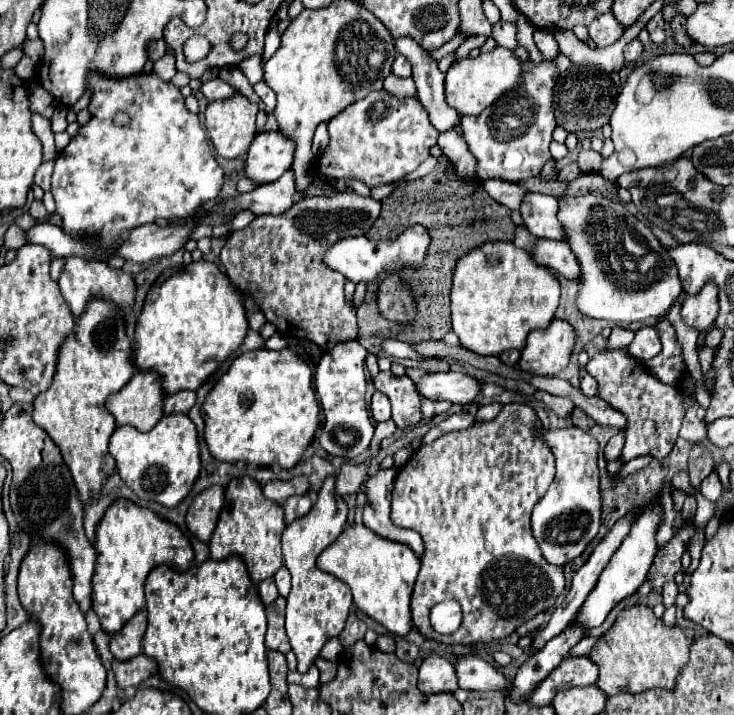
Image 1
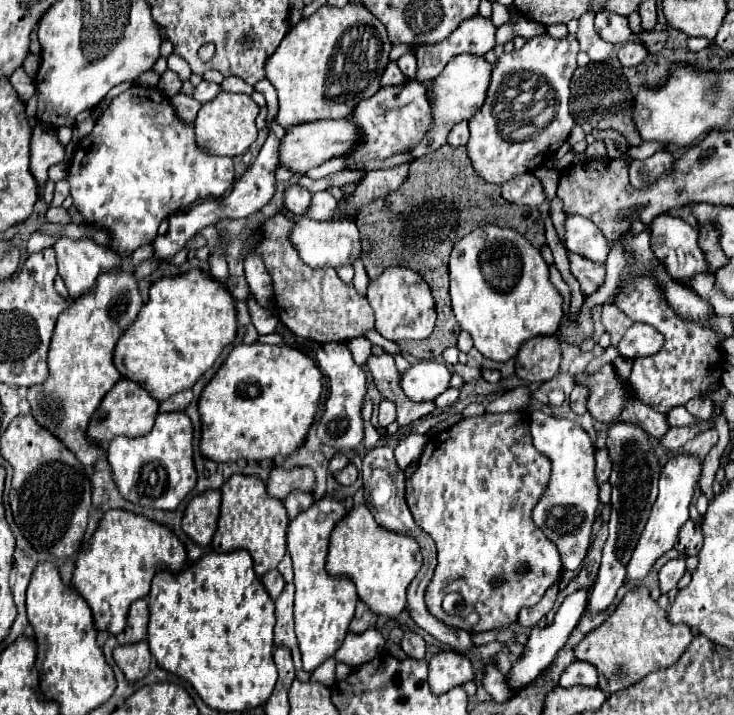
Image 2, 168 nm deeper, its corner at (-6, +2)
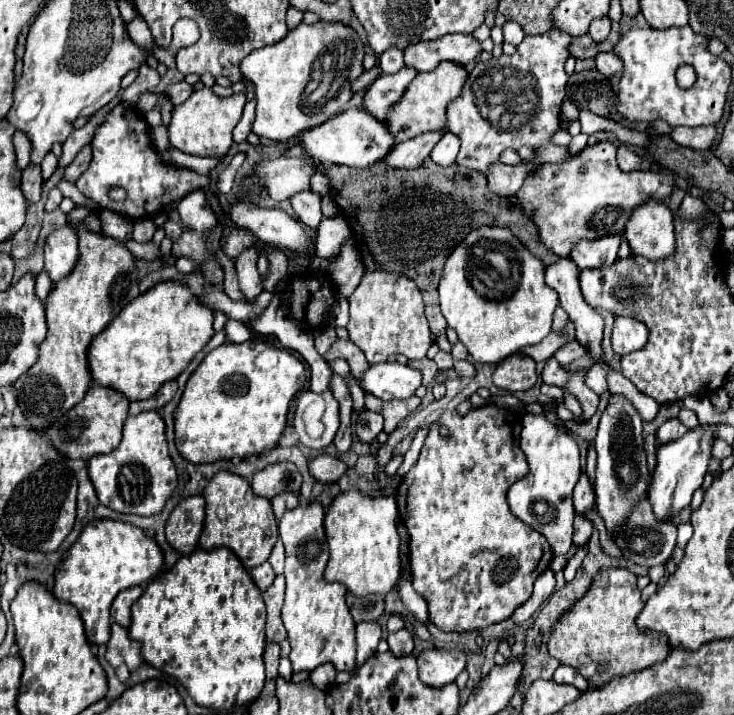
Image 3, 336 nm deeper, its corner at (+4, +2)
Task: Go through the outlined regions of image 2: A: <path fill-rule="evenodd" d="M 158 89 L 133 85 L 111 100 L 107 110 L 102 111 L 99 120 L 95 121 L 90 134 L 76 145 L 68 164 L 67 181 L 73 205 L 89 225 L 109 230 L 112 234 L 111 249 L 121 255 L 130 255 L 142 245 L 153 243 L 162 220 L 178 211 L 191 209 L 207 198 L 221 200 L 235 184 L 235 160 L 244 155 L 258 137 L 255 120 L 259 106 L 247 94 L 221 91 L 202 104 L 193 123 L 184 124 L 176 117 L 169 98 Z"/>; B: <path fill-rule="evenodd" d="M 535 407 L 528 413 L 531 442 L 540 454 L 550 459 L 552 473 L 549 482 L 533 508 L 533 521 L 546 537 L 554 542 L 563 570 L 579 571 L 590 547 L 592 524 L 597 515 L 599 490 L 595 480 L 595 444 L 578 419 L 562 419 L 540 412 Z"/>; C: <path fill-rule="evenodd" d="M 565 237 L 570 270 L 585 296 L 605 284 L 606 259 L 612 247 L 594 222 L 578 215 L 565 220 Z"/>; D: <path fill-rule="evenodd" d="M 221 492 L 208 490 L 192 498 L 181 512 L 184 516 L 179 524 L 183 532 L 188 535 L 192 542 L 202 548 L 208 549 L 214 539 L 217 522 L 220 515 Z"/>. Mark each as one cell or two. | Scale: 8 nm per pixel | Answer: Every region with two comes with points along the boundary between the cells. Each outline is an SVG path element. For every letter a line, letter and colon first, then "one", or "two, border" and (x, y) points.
A: two, border (193, 123), (195, 142), (199, 146), (210, 154), (228, 155), (234, 160)
B: one
C: two, border (568, 252), (572, 251), (587, 259), (604, 264)
D: one

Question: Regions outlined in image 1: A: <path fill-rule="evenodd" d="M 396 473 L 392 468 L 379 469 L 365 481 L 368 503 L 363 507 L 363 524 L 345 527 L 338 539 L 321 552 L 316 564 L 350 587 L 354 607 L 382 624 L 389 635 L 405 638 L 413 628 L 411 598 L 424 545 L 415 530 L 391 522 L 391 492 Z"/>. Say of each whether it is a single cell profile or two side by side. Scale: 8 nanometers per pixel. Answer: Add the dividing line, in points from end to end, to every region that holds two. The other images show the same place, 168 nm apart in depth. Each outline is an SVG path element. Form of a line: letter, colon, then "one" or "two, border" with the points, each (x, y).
A: two, border (362, 524), (380, 535), (400, 543), (405, 543), (419, 557)

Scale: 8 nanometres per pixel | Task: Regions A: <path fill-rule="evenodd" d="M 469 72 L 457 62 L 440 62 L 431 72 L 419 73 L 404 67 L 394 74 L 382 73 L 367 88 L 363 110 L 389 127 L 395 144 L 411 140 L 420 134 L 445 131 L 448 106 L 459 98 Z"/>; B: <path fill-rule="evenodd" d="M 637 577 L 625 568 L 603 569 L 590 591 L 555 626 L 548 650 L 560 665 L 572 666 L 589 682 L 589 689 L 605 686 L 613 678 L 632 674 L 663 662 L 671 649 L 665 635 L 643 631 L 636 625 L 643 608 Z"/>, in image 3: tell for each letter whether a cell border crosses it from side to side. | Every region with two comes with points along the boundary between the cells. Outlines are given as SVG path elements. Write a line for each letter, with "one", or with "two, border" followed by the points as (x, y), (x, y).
A: two, border (418, 72), (405, 89), (403, 95), (387, 114), (388, 125)
B: one

